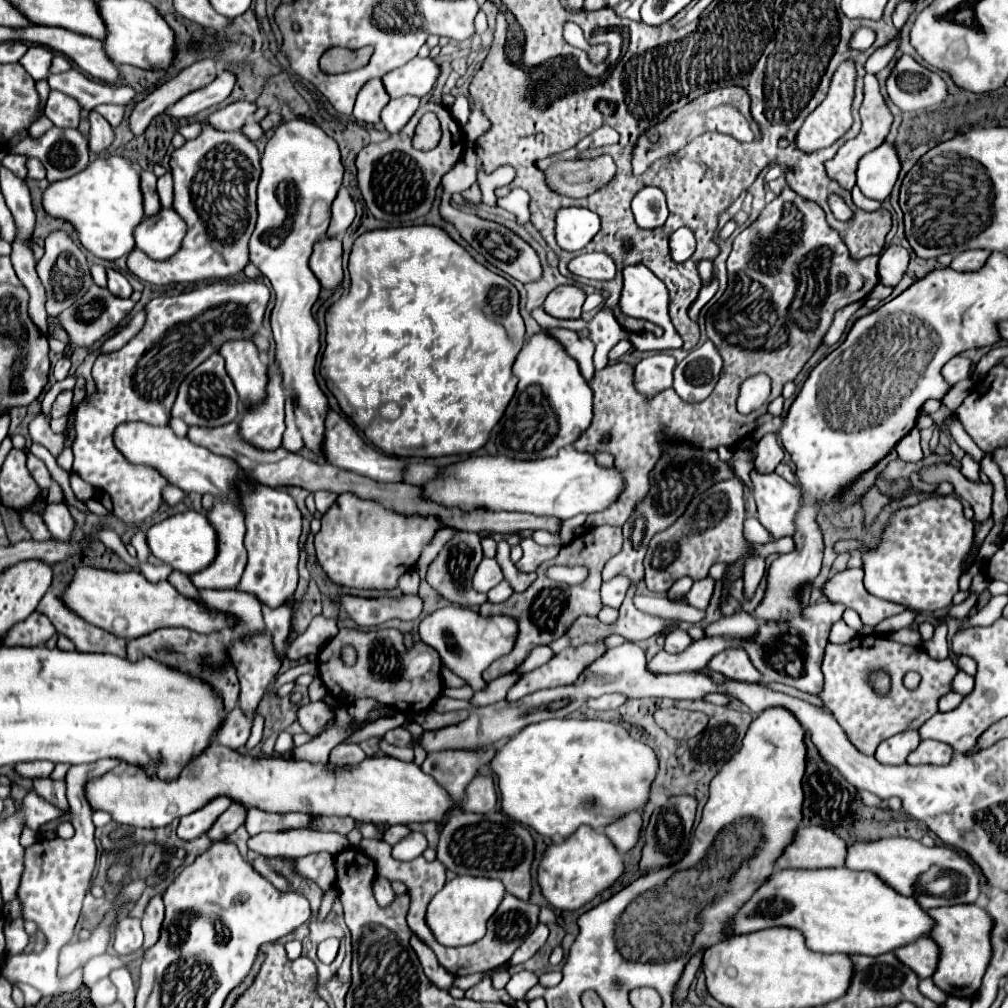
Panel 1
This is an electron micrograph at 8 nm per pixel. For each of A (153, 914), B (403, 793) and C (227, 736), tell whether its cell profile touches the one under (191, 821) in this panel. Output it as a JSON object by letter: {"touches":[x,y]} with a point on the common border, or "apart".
{"A":"apart","B":{"touches":[206,804]},"C":"apart"}

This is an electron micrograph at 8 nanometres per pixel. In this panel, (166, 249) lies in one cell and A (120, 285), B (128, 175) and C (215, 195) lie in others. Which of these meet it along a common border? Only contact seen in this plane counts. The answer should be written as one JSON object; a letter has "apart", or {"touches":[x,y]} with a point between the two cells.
{"A":"apart","B":{"touches":[134,229]},"C":{"touches":[180,241]}}

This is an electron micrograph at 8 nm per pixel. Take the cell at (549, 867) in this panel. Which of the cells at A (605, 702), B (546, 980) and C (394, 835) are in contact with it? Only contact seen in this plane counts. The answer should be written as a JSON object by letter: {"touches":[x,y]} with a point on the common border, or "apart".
{"A":"apart","B":"apart","C":"apart"}

